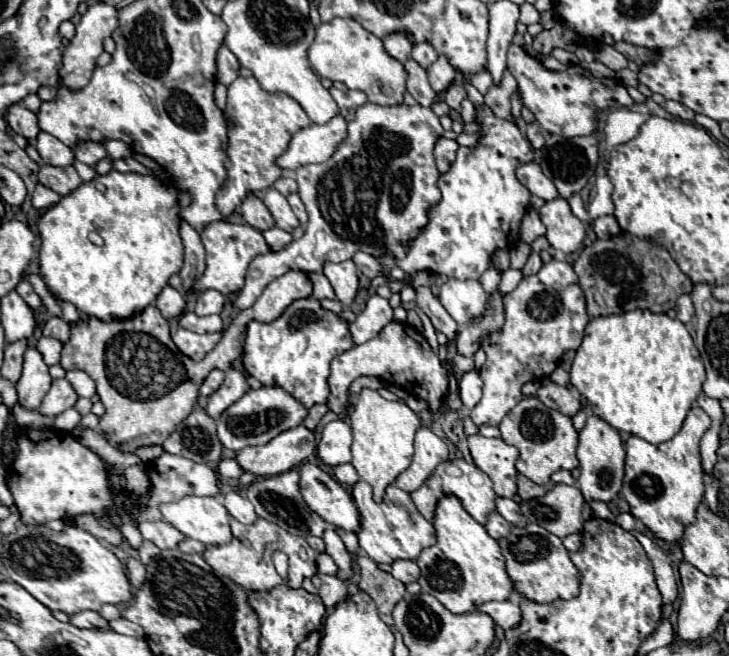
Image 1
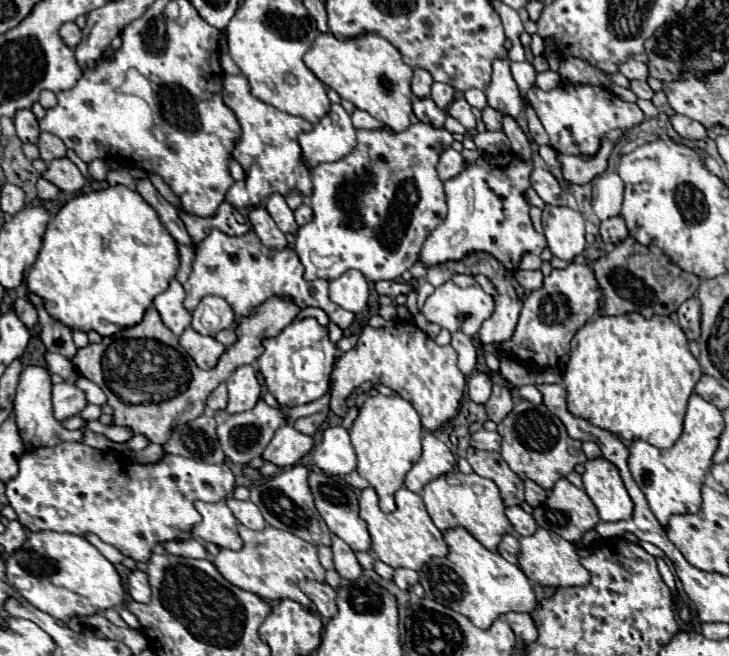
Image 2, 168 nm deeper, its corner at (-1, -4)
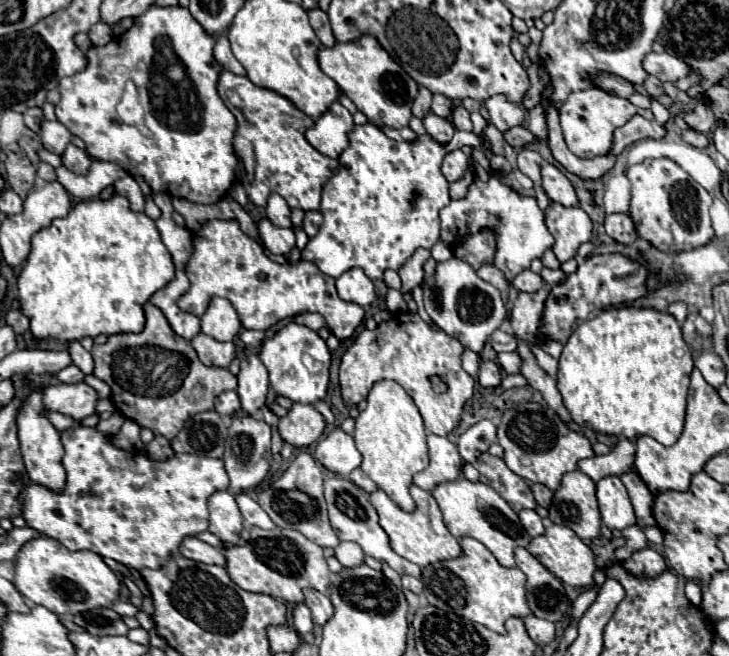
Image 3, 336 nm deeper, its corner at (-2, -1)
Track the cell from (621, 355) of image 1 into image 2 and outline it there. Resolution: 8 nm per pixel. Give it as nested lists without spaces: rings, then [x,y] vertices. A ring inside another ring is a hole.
[[[640,314],[596,316],[572,338],[570,362],[564,370],[568,410],[624,440],[644,440],[656,448],[670,448],[682,434],[688,398],[702,378],[698,360],[688,350],[688,338],[668,316],[644,318]]]

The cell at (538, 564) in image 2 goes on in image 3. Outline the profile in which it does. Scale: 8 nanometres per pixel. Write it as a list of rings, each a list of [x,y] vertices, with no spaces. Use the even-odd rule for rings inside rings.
[[[549,525],[547,531],[529,543],[529,553],[537,557],[555,577],[559,577],[563,583],[571,587],[591,587],[593,585],[593,573],[597,571],[595,563],[595,553],[591,551],[589,545],[585,545],[575,531],[571,531],[565,525]]]

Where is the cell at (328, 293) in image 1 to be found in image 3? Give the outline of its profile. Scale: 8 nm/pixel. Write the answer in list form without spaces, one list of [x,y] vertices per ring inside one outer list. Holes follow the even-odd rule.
[[[211,219],[203,227],[191,233],[193,253],[185,265],[185,273],[191,287],[185,295],[177,299],[177,305],[185,313],[201,317],[207,311],[207,303],[213,297],[229,299],[239,313],[241,325],[245,329],[269,329],[271,325],[295,317],[299,313],[315,311],[325,317],[325,327],[339,339],[349,339],[363,321],[363,307],[357,303],[347,303],[339,299],[335,289],[335,279],[321,273],[313,263],[285,263],[279,265],[265,257],[259,241],[247,237],[237,221]]]

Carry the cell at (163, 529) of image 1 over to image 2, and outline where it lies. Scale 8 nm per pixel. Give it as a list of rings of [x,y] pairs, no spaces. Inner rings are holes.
[[[186,538],[186,540],[168,540],[162,542],[164,550],[176,556],[186,556],[186,558],[208,558],[208,552],[204,550],[204,546],[194,540],[194,538]]]

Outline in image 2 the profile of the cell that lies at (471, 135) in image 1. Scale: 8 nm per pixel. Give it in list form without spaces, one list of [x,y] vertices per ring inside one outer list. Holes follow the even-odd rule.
[[[482,132],[482,134],[476,134],[472,140],[476,144],[476,148],[474,150],[466,150],[466,148],[462,150],[462,154],[468,162],[474,162],[484,152],[488,152],[488,154],[510,152],[510,144],[508,144],[508,138],[504,136],[504,132]]]

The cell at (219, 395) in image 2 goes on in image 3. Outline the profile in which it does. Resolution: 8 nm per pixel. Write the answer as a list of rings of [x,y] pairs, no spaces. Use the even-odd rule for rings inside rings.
[[[225,391],[225,393],[221,393],[221,395],[217,397],[217,401],[215,401],[215,411],[221,413],[223,417],[225,417],[225,415],[231,417],[231,415],[239,413],[239,411],[241,411],[241,403],[239,403],[237,393],[235,393],[235,391]]]

